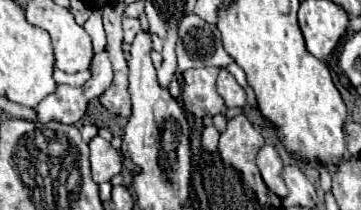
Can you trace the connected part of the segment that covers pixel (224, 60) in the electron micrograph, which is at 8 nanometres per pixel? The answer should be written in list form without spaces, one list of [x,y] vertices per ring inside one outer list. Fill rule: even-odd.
[[[200,17],[182,19],[176,53],[178,53],[178,67],[170,84],[170,91],[174,97],[180,95],[178,77],[182,71],[190,67],[208,67],[208,65],[226,67],[228,63],[232,63],[232,59],[226,55],[222,47],[220,31],[216,29],[216,25],[210,25]]]

